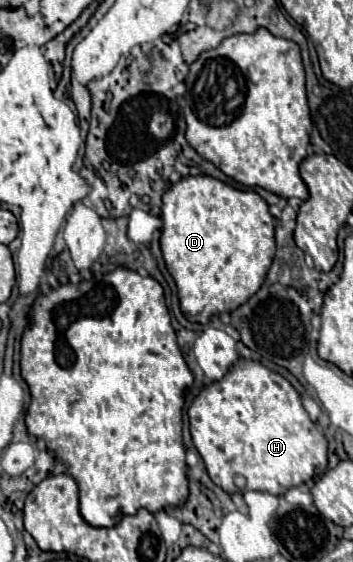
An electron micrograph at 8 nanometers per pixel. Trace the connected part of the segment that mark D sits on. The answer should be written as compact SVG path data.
M189 175L171 185L161 207L161 253L167 271L177 283L183 315L193 323L207 323L211 315L243 305L261 285L275 255L275 231L269 205L255 191L239 191L215 177Z

